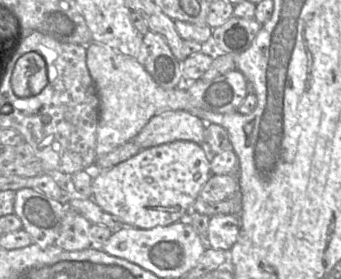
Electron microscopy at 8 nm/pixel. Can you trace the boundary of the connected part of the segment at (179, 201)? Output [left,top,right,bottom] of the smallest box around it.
[91,140,212,229]

